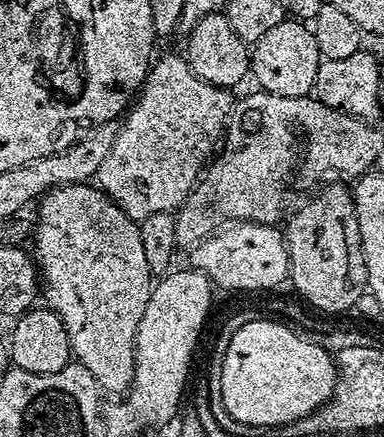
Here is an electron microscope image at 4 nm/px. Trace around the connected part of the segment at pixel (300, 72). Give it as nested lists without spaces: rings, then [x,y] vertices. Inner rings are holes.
[[[285,20],[280,22],[250,54],[250,74],[263,93],[283,98],[307,98],[316,90],[316,81],[322,65],[316,35],[308,30],[303,21]]]

